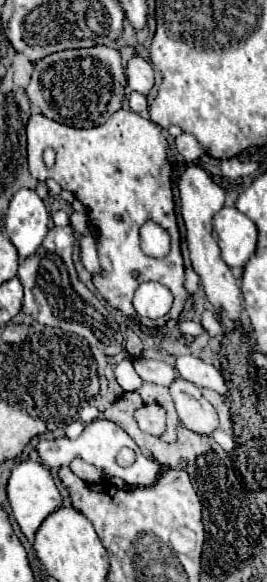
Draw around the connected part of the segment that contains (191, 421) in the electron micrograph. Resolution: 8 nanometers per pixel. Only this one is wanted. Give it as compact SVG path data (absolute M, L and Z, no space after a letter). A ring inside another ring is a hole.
M175 380L169 386L171 398L175 402L179 420L185 428L197 432L197 434L211 434L217 426L217 414L213 406L203 398L199 388L187 380Z

